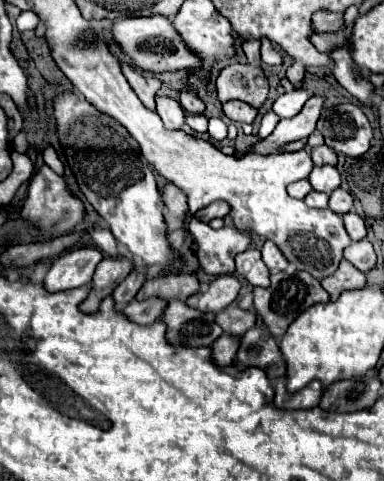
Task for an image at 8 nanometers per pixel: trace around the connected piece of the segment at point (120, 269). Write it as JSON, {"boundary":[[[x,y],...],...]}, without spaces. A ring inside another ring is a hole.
{"boundary":[[[104,257],[96,267],[88,297],[80,303],[80,311],[88,315],[96,313],[100,309],[100,303],[108,295],[112,295],[112,291],[118,287],[118,283],[122,283],[128,277],[130,271],[132,271],[132,263],[126,257],[118,257],[118,259]]]}

